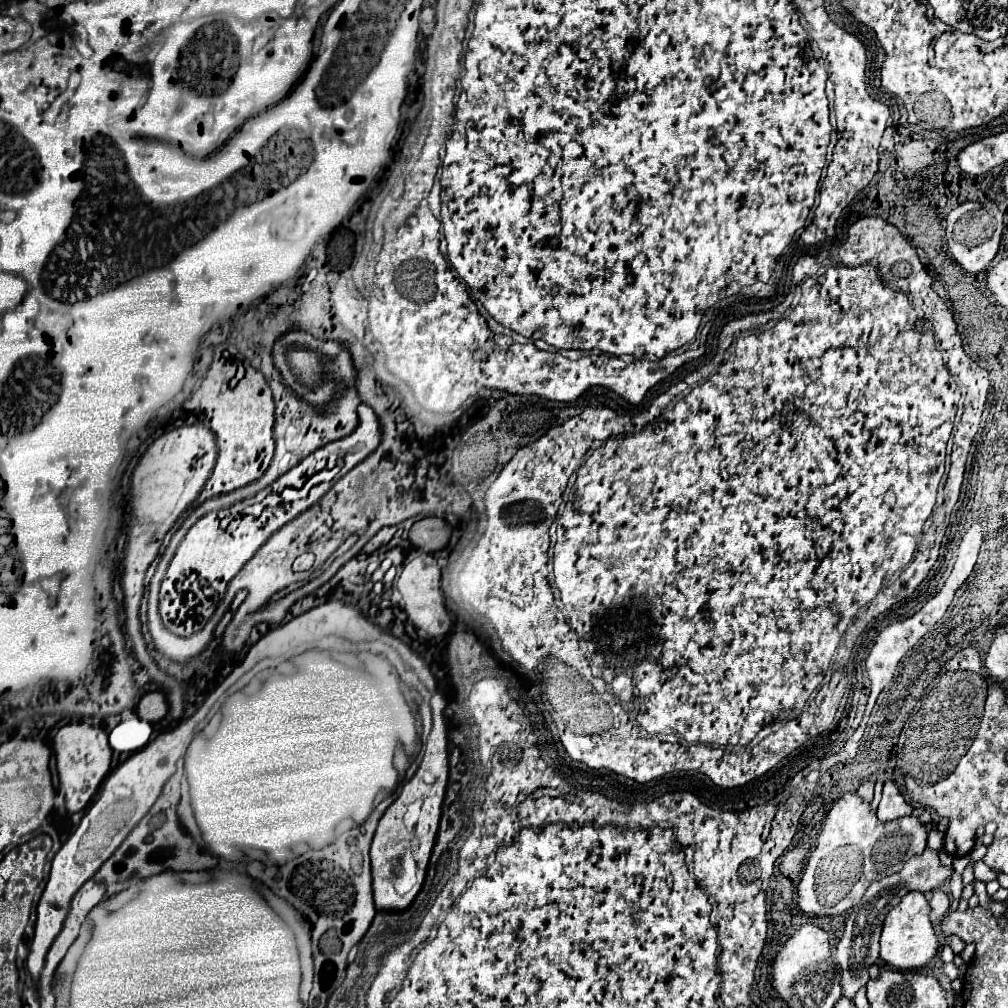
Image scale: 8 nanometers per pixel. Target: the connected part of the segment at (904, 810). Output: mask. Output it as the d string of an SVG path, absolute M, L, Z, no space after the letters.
M887 780L885 786L883 786L881 804L877 808L877 818L881 822L889 822L889 820L897 820L901 816L909 816L911 812L913 812L913 806L903 798L897 784Z

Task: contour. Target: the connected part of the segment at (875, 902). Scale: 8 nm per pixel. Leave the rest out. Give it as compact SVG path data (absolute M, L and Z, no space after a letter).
M925 848L923 854L917 854L913 858L909 858L903 866L901 872L875 880L865 894L865 902L857 904L853 908L853 916L839 916L839 918L819 918L819 926L827 928L827 932L839 932L843 934L842 938L836 945L836 959L841 970L841 990L843 990L843 998L853 1000L857 990L865 988L869 982L869 966L877 962L879 956L879 934L881 934L881 924L883 924L883 914L887 914L889 908L893 908L903 894L907 894L909 890L919 890L919 892L927 892L923 890L923 884L941 884L945 880L949 880L953 874L953 866L943 866L939 862L937 852L933 852L931 848Z

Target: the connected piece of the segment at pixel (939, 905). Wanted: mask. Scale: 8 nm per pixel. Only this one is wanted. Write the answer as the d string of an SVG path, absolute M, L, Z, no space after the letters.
M935 890L935 892L931 894L931 898L929 898L929 906L931 906L929 918L931 918L931 924L939 924L939 922L941 922L941 918L943 918L943 916L947 914L947 910L949 910L949 904L951 904L951 900L949 900L949 896L947 896L945 892Z

